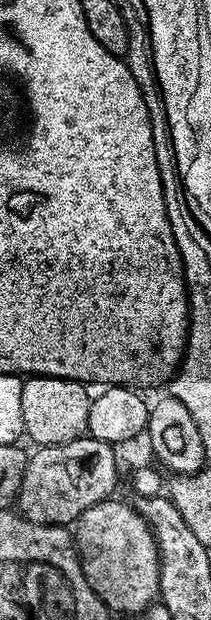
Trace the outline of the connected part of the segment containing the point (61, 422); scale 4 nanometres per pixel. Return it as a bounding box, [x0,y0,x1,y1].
[22,374,93,447]

